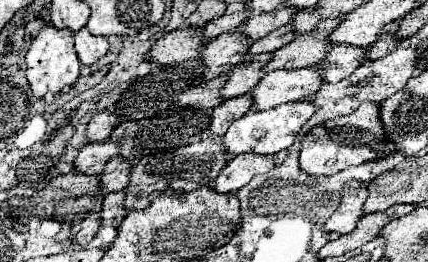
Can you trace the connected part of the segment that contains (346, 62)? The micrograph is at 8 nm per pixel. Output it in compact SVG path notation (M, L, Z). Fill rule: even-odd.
M333 45L331 53L323 57L317 69L323 69L323 81L325 83L337 83L339 79L351 75L365 59L365 51L361 47L351 47L351 45Z

